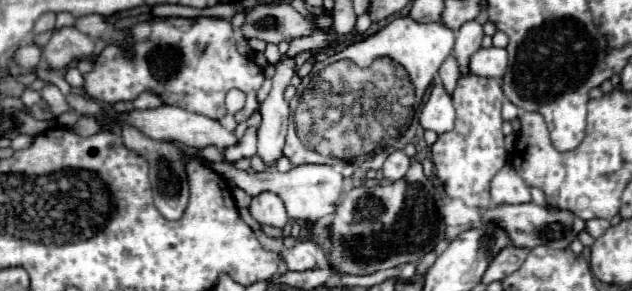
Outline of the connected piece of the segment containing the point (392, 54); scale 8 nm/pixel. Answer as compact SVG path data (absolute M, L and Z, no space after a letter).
M396 18L386 28L382 28L378 34L374 34L374 36L366 38L366 40L354 42L354 44L346 46L342 52L336 52L326 60L316 62L312 73L317 74L327 65L340 60L352 60L358 66L368 66L368 62L372 62L372 58L378 58L380 54L388 54L388 58L396 58L396 62L400 62L408 70L415 88L416 103L414 109L417 109L422 102L424 92L428 90L428 86L432 84L434 76L438 74L440 66L452 54L454 38L456 38L456 34L448 26L444 26L442 22L420 24L420 22L412 20L412 18Z

